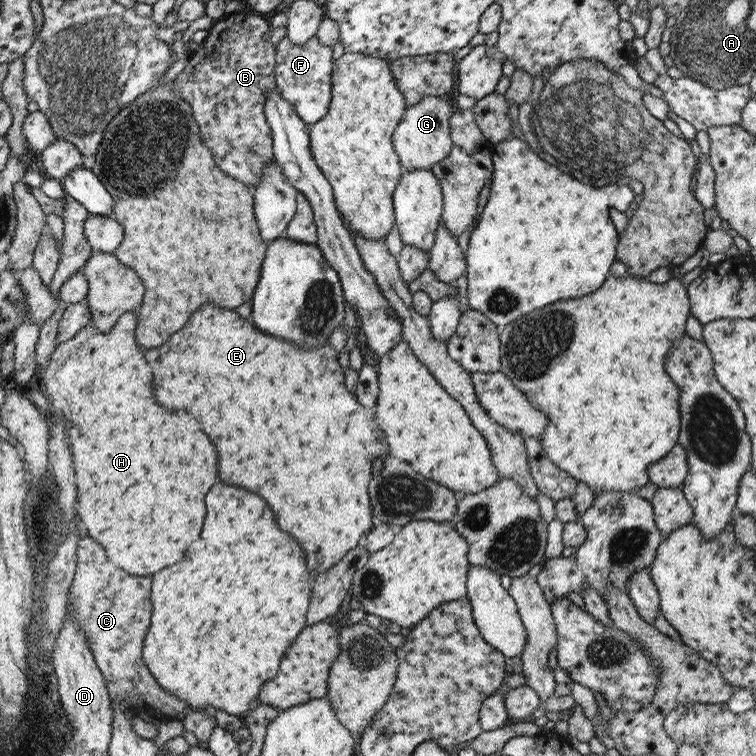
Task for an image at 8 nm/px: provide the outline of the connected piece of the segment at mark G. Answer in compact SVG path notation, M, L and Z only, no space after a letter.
M443 94L443 98L425 96L404 110L391 136L393 150L404 171L430 170L431 166L441 162L442 158L449 154L451 148L449 115L454 112L454 107L451 95Z

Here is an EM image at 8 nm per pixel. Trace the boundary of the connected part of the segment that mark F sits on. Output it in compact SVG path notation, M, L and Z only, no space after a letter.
M284 36L274 47L273 74L281 98L305 124L317 122L326 114L332 94L331 47L319 44L317 36L311 36L303 44L291 44Z

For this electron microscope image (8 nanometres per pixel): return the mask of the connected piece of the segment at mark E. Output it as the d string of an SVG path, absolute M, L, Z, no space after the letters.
M201 306L199 312L191 314L191 318L183 326L183 330L177 330L175 334L171 334L171 338L167 338L163 346L159 346L157 349L144 350L144 358L153 370L155 402L165 410L187 410L187 404L189 404L189 414L199 422L201 432L207 434L211 444L217 448L217 470L221 474L219 480L223 484L239 486L247 492L253 492L259 498L263 498L265 502L269 502L267 506L273 512L279 530L283 530L287 536L291 536L299 544L299 548L303 550L305 566L309 568L309 572L313 572L317 568L318 573L321 573L327 568L331 568L333 564L337 564L343 554L357 545L361 534L365 534L374 526L371 522L371 504L369 504L367 494L367 483L372 477L369 468L371 468L371 458L385 454L387 446L385 446L381 430L377 428L377 424L371 418L373 412L363 410L355 402L355 396L349 394L341 386L343 372L341 372L337 358L335 358L333 350L329 348L329 344L319 346L315 350L299 350L287 342L279 342L271 336L257 334L257 330L249 322L237 318L237 314L231 310L223 310L223 308L215 308L215 306Z

